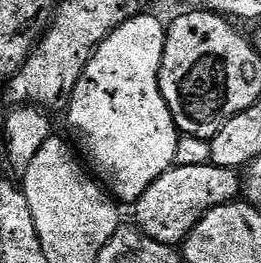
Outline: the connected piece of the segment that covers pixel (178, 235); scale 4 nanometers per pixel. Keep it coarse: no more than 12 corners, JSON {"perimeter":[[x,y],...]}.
{"perimeter":[[175,165],[134,202],[149,239],[182,246],[213,207],[236,200],[234,169]]}

